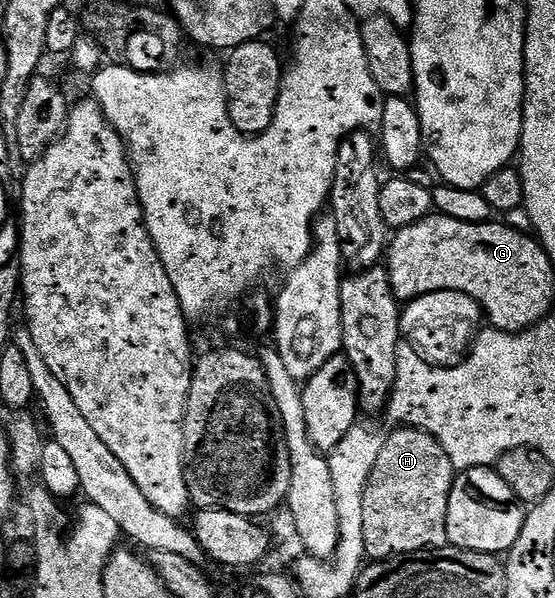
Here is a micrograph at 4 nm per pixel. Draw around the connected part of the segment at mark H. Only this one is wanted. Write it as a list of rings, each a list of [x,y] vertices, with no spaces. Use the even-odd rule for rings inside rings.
[[[411,427],[393,428],[393,433],[389,437],[383,438],[378,459],[374,463],[374,471],[370,471],[370,479],[366,483],[366,491],[362,495],[362,539],[364,540],[364,556],[369,562],[373,561],[390,561],[393,557],[406,557],[409,553],[423,553],[429,549],[443,549],[448,545],[448,532],[446,531],[446,515],[450,507],[450,491],[452,484],[456,481],[457,470],[450,463],[450,455],[428,433],[421,429]]]

